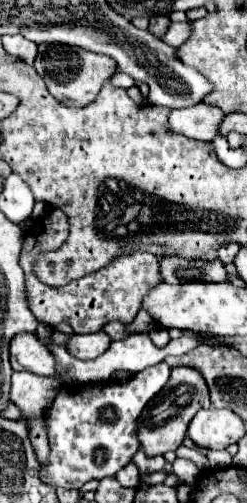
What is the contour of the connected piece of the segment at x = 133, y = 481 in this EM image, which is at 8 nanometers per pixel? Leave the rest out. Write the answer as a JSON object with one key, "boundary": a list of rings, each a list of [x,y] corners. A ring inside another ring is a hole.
{"boundary":[[[130,462],[115,475],[115,479],[123,487],[137,487],[140,484],[140,471],[133,462]]]}

